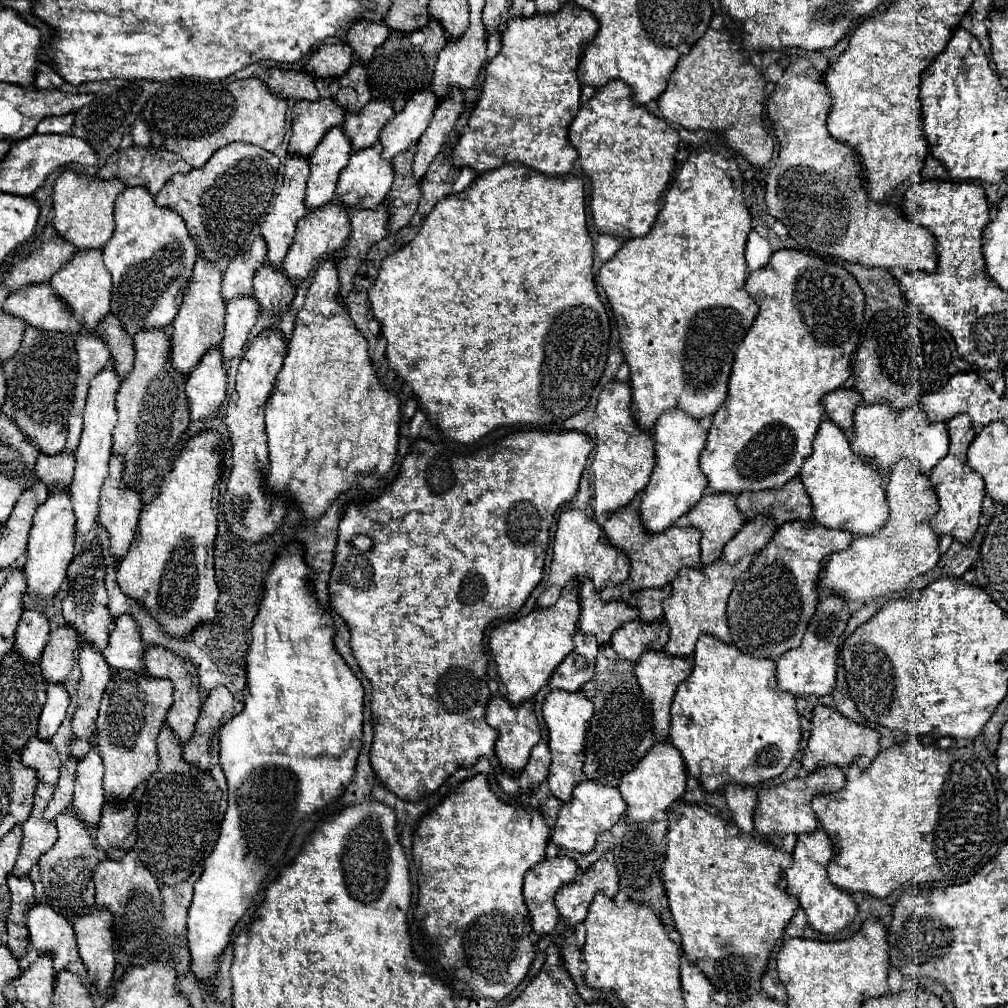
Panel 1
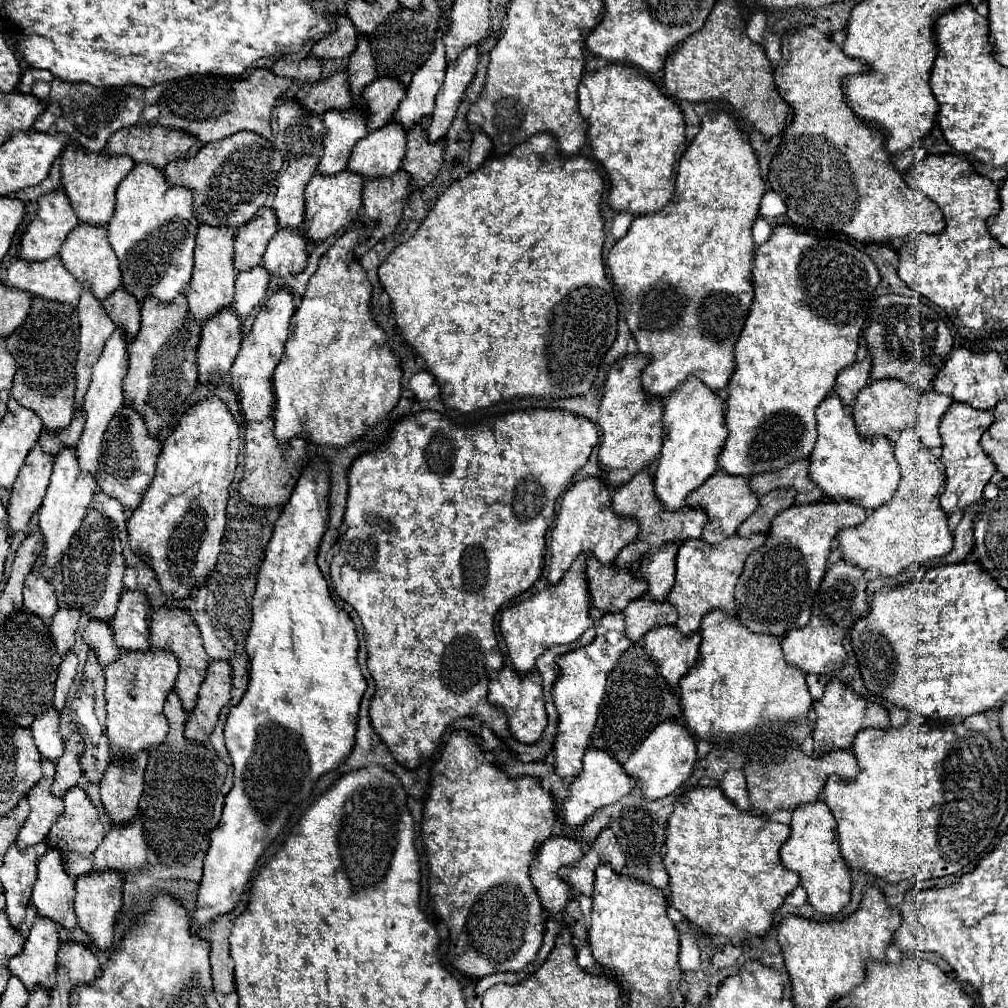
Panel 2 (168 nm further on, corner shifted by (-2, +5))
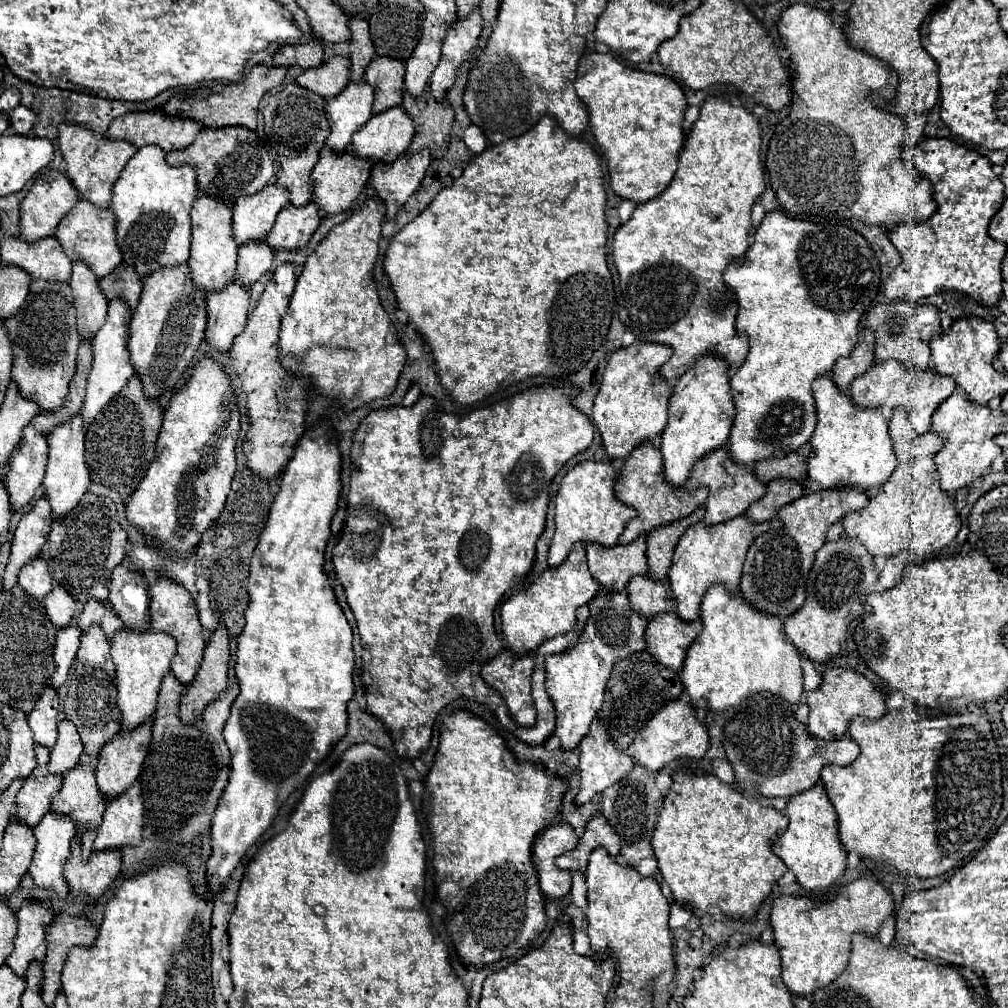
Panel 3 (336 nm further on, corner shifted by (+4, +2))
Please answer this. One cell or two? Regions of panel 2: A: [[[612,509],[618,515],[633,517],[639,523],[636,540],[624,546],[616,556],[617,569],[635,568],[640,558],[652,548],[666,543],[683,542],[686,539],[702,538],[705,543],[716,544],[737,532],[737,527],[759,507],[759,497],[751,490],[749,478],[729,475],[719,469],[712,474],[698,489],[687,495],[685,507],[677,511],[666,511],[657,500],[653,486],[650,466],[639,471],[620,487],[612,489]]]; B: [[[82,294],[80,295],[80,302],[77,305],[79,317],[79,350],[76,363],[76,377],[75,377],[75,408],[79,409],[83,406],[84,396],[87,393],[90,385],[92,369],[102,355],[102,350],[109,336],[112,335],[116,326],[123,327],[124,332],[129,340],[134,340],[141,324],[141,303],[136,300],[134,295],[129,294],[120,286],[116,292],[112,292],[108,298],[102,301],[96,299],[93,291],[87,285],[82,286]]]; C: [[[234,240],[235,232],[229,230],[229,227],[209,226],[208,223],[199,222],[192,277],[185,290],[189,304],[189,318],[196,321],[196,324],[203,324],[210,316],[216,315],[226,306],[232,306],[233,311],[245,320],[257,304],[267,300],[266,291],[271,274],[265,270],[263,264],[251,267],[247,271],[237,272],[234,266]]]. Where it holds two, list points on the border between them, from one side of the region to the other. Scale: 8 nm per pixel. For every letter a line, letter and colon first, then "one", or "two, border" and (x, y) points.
A: two, border (687, 506), (699, 507), (707, 515), (707, 520), (702, 527), (701, 537)
B: two, border (101, 301), (101, 306), (117, 325)
C: two, border (237, 272), (234, 289), (231, 305)

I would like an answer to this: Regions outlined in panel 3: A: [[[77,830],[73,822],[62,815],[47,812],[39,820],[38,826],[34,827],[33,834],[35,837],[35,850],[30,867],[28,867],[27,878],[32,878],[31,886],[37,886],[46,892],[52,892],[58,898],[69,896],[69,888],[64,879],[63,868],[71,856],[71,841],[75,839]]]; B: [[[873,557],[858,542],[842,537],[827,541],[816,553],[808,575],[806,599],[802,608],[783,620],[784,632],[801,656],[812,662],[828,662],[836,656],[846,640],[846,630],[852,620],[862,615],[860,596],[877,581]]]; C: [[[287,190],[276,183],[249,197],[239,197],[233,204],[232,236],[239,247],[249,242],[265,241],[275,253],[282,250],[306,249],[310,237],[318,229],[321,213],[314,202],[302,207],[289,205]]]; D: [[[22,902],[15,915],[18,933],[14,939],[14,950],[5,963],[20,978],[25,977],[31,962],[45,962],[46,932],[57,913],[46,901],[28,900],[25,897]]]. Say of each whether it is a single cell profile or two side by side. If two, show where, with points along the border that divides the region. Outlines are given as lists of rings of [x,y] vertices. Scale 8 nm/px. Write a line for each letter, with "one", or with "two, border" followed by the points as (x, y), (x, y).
A: one
B: one
C: two, border (288, 205), (276, 216), (272, 229), (265, 237), (265, 240)
D: one

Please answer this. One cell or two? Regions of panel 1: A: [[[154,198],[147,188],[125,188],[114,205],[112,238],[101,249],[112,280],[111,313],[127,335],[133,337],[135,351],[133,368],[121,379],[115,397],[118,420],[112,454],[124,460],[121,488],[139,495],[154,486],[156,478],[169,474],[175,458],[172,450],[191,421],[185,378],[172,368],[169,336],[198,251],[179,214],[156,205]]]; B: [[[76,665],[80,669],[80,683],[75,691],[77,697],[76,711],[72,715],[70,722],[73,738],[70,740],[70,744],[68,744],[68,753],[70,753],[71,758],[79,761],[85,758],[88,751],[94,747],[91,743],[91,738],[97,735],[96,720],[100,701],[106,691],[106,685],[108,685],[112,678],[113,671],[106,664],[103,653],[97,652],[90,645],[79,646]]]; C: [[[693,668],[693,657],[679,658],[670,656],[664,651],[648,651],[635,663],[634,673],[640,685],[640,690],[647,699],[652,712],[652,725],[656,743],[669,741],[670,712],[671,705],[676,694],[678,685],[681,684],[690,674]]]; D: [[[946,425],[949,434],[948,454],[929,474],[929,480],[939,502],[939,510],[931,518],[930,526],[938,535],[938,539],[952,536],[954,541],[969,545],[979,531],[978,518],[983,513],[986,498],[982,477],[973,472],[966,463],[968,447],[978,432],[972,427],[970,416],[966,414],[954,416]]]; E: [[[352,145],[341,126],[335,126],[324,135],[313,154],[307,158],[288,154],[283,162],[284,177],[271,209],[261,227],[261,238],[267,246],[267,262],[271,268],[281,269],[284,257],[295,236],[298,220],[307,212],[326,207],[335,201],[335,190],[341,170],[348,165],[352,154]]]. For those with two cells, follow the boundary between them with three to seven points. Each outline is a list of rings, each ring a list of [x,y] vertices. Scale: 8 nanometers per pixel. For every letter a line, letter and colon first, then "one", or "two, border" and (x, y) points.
A: two, border (170, 325), (160, 328), (143, 328), (133, 337)
B: one
C: one
D: one
E: two, border (309, 157), (309, 171), (304, 196), (304, 205), (307, 211)

